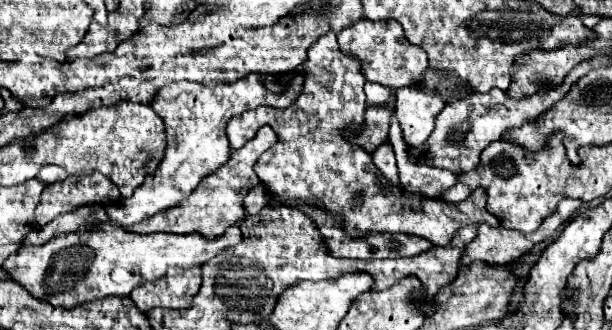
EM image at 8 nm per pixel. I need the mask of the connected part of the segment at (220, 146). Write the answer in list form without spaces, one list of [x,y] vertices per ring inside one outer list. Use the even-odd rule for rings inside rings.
[[[288,72],[286,92],[276,94],[266,88],[264,76],[248,76],[236,82],[228,84],[192,84],[192,82],[176,82],[168,84],[156,100],[152,100],[152,110],[164,120],[166,126],[166,152],[162,162],[156,166],[154,172],[150,172],[144,180],[144,184],[134,192],[130,198],[120,198],[118,202],[106,200],[102,202],[102,208],[108,208],[108,218],[118,224],[138,224],[146,220],[148,216],[154,216],[156,212],[168,210],[180,200],[188,198],[192,190],[198,186],[198,182],[216,172],[232,154],[230,142],[226,136],[226,124],[232,116],[240,116],[246,110],[258,108],[262,104],[270,104],[276,108],[288,108],[304,90],[304,78],[300,72]]]

